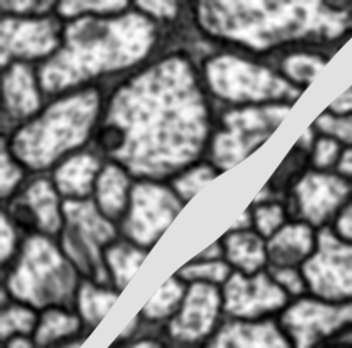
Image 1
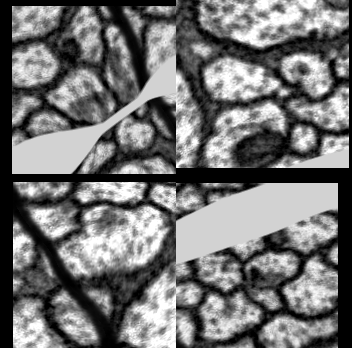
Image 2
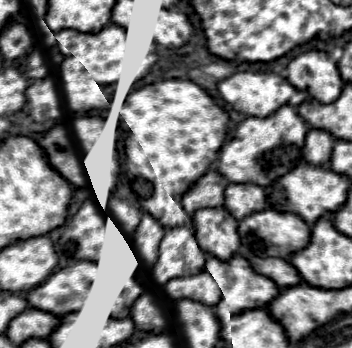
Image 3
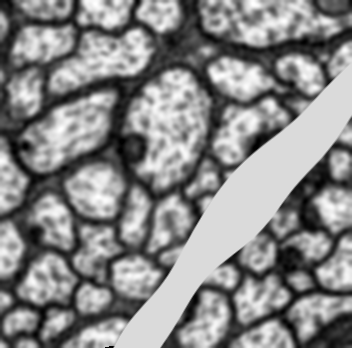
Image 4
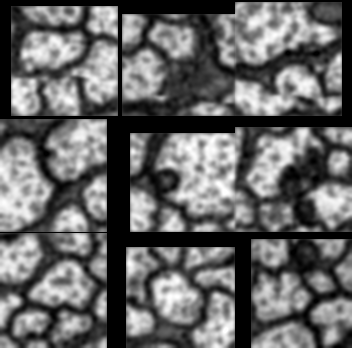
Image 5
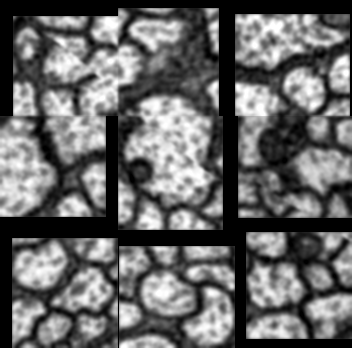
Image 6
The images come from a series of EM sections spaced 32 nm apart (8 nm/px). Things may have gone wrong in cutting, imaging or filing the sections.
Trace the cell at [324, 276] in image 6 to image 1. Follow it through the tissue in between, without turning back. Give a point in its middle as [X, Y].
[292, 281]

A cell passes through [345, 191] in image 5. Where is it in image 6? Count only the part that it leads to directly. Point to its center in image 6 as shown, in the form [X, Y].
[318, 168]

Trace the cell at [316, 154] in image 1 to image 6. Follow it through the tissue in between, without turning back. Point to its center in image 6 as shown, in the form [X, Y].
[319, 126]

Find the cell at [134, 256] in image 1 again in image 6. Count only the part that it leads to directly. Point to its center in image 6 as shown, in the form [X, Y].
[171, 296]

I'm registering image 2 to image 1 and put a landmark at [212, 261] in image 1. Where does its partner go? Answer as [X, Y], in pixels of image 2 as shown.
[179, 283]

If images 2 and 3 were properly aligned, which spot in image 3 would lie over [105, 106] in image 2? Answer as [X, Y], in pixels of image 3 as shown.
[126, 295]

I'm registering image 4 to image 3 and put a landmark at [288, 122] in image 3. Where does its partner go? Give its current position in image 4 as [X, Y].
[270, 110]

